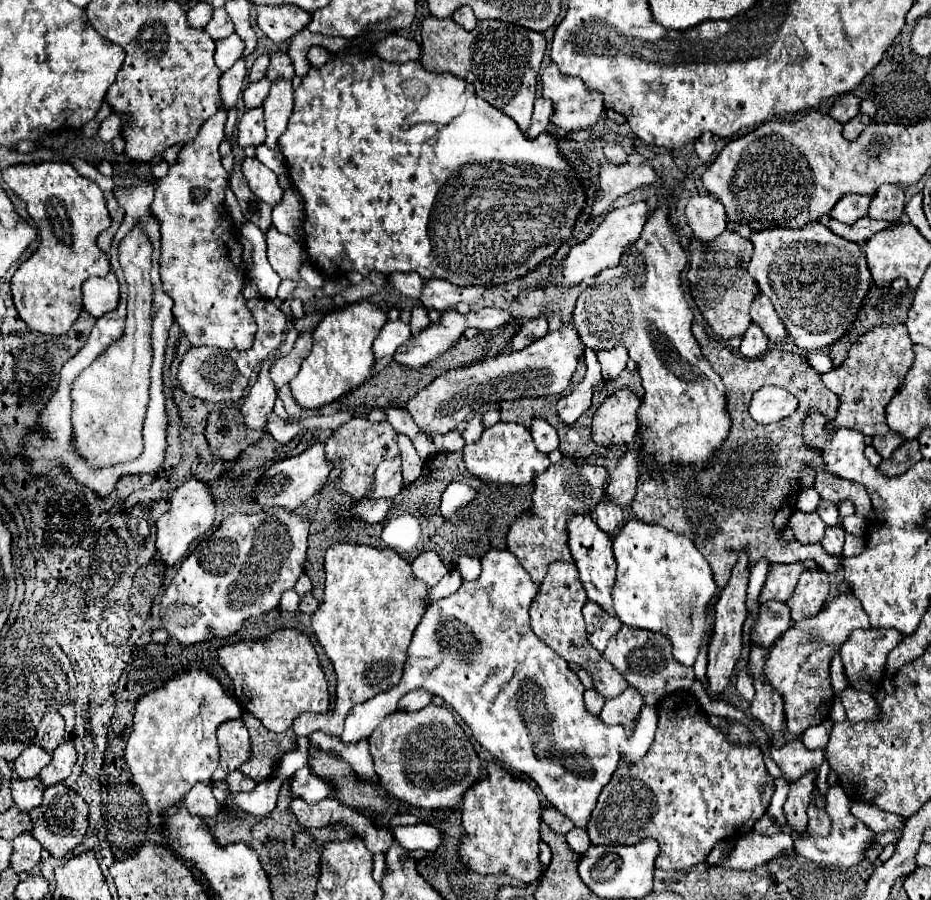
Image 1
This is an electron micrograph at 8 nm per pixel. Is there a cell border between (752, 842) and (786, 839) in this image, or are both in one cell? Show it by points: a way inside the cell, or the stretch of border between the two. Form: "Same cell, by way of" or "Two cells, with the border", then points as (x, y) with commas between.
Same cell, by way of (769, 844)

